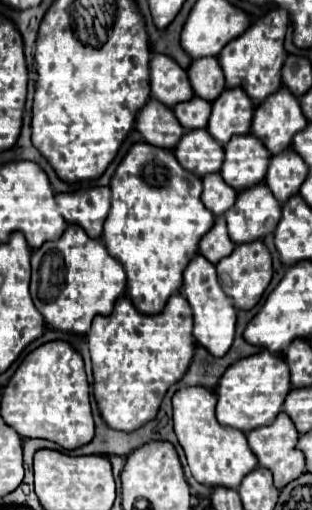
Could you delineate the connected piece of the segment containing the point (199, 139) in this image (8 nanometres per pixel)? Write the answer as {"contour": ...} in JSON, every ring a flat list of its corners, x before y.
{"contour":[[206,129,186,131,176,145,174,155,184,169,196,173,198,177,220,171,224,161,222,145]]}

